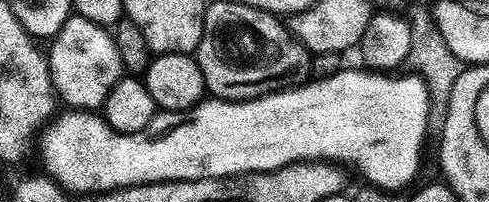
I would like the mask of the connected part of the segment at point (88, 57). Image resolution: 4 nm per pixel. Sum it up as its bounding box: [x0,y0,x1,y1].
[47,16,125,112]

